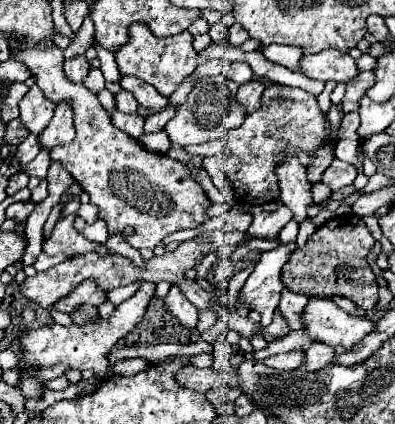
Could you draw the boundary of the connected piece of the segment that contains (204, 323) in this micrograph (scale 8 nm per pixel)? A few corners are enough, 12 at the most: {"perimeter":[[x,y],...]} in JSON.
{"perimeter":[[215,310],[199,311],[197,330],[208,330],[216,321]]}

